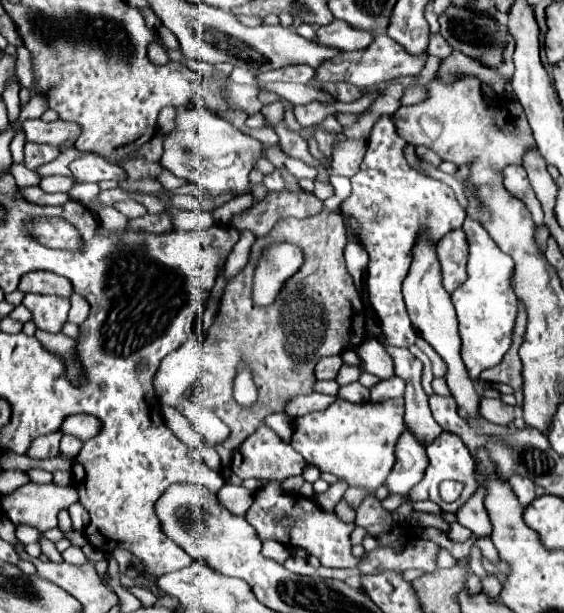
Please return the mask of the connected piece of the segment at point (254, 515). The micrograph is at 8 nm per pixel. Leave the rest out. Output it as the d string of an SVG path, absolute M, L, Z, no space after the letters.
M268 481L264 489L260 489L254 497L254 505L246 513L246 521L258 531L260 539L272 539L284 545L292 547L302 547L310 555L318 557L324 567L358 567L362 557L352 555L352 543L350 543L350 533L356 527L354 523L344 523L338 521L336 513L322 511L312 499L306 497L294 497L286 495L280 489L278 481Z

